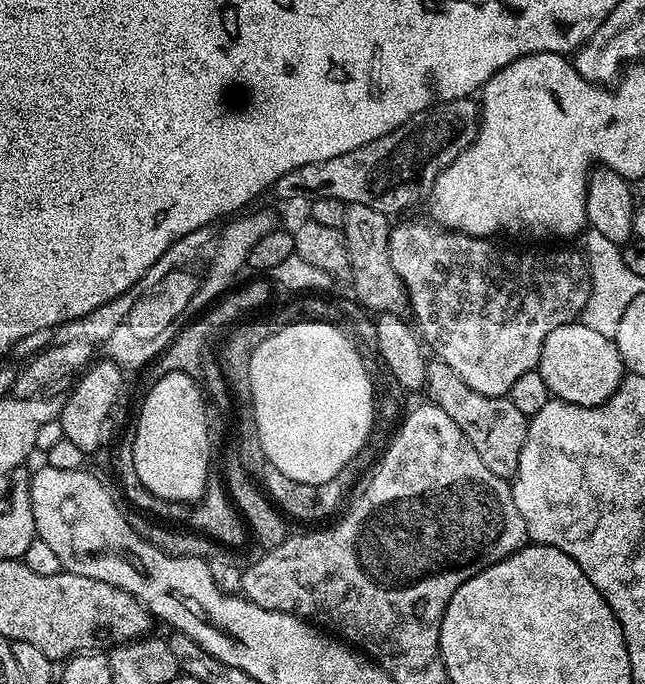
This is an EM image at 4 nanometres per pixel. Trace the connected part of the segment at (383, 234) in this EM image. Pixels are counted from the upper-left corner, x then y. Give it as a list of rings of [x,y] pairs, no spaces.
[[[349,204],[344,209],[343,234],[349,252],[350,285],[372,314],[400,314],[408,308],[408,291],[398,278],[388,257],[390,220],[370,206]]]

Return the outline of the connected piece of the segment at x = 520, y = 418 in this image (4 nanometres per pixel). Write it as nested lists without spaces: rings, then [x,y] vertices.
[[[432,358],[426,365],[424,388],[428,392],[427,399],[458,422],[458,430],[462,430],[474,450],[478,450],[478,458],[482,458],[490,474],[498,474],[498,478],[511,481],[518,470],[518,458],[526,442],[529,417],[524,416],[507,396],[487,396],[478,394],[478,390],[470,390],[470,386],[466,386],[466,382],[446,366],[446,362]]]

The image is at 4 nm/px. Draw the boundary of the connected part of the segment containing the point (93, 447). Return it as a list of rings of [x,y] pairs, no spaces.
[[[102,360],[101,364],[93,363],[75,381],[77,384],[73,386],[72,393],[65,398],[64,404],[62,400],[58,408],[58,419],[64,431],[64,438],[74,442],[74,446],[78,446],[78,450],[85,454],[98,451],[107,442],[108,435],[112,432],[112,411],[120,400],[120,391],[124,388],[126,377],[121,367],[113,360]]]

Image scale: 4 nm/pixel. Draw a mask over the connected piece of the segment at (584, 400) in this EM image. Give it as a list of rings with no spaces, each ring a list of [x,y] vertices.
[[[582,322],[563,324],[560,330],[550,330],[542,342],[540,350],[540,362],[538,371],[547,391],[557,400],[565,400],[567,404],[577,404],[593,408],[599,404],[604,404],[613,394],[616,393],[618,381],[625,375],[624,359],[620,356],[620,351],[616,349],[615,343],[609,337],[598,334],[598,330],[590,330]]]

